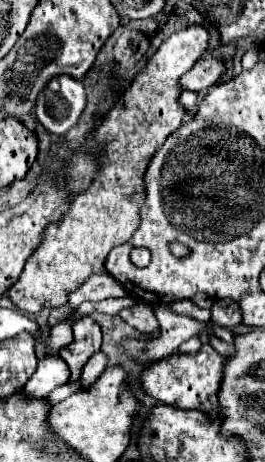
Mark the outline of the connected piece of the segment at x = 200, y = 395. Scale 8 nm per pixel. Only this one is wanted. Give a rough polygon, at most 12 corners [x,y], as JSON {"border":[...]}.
{"border":[[196,354],[152,362],[140,388],[162,404],[218,418],[224,358]]}

